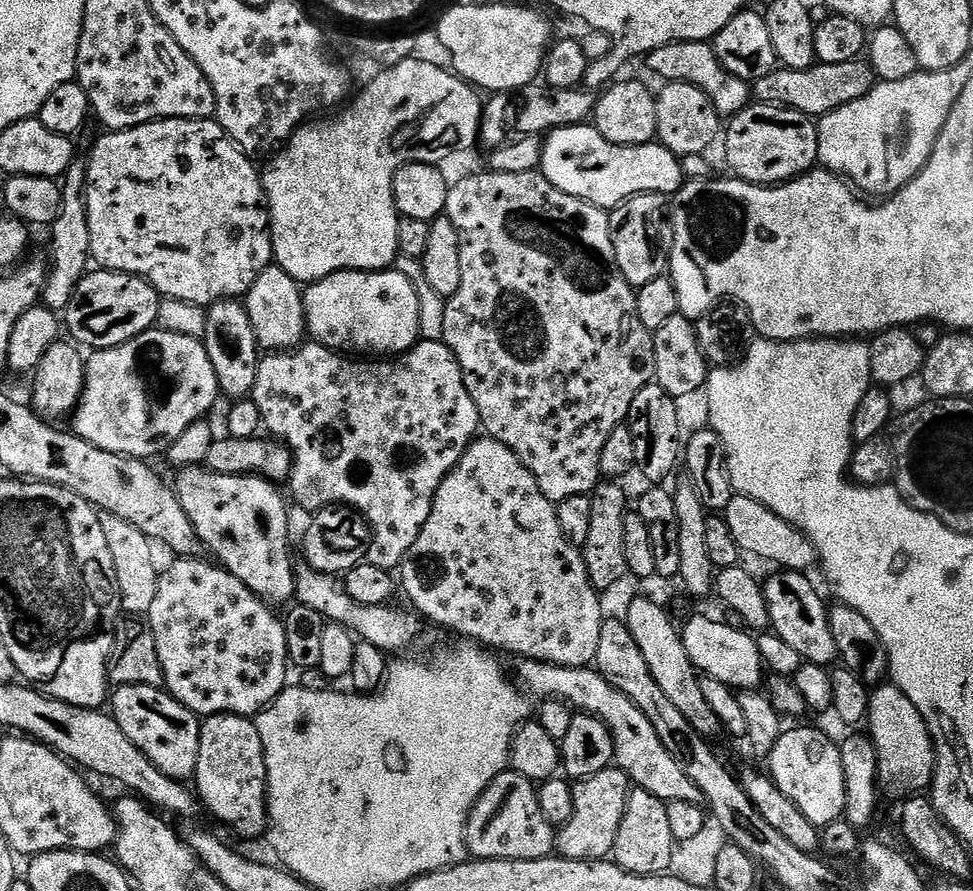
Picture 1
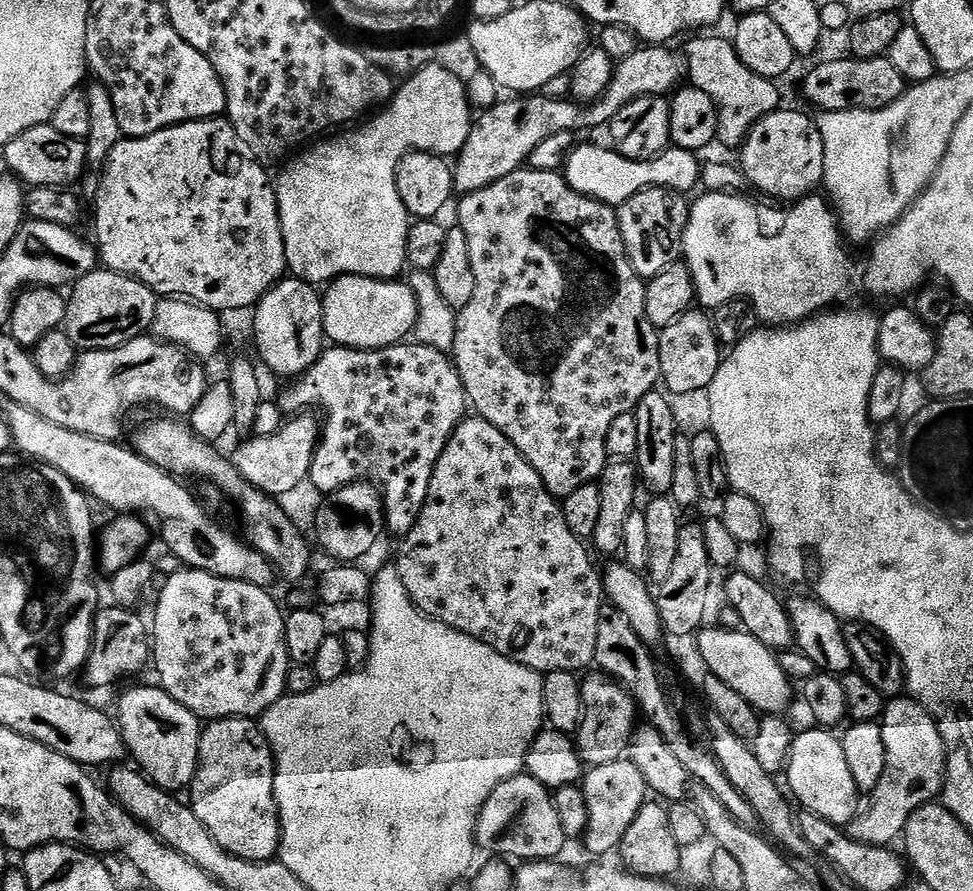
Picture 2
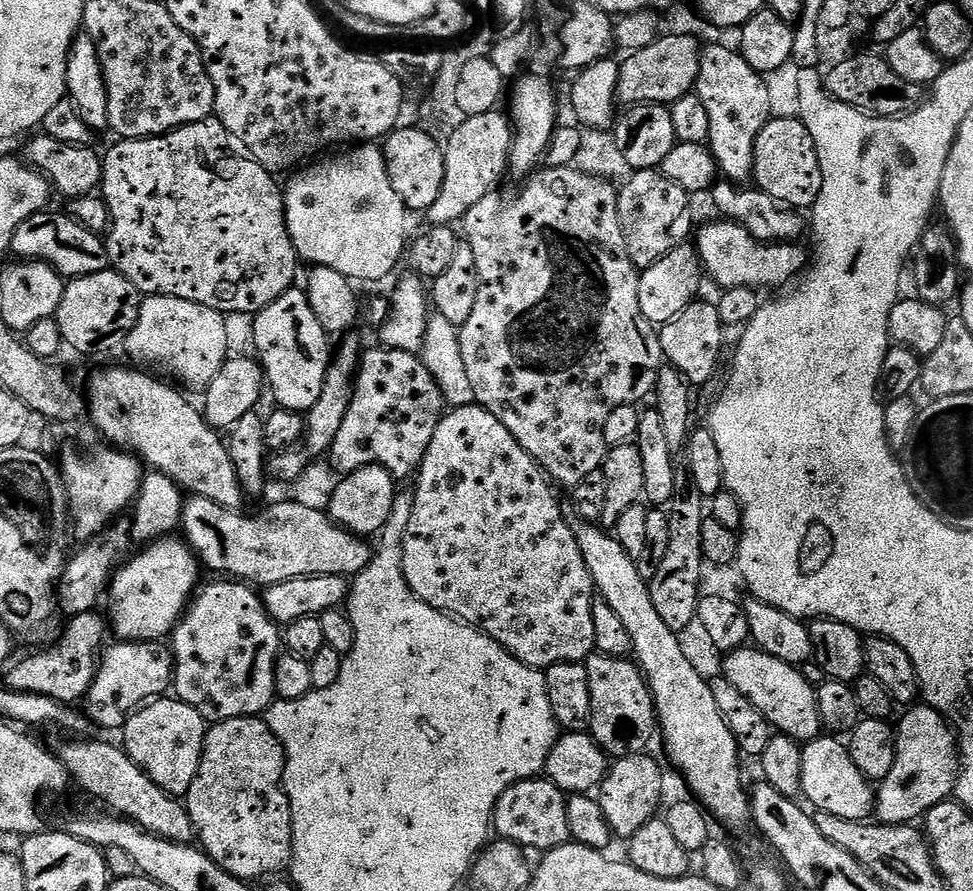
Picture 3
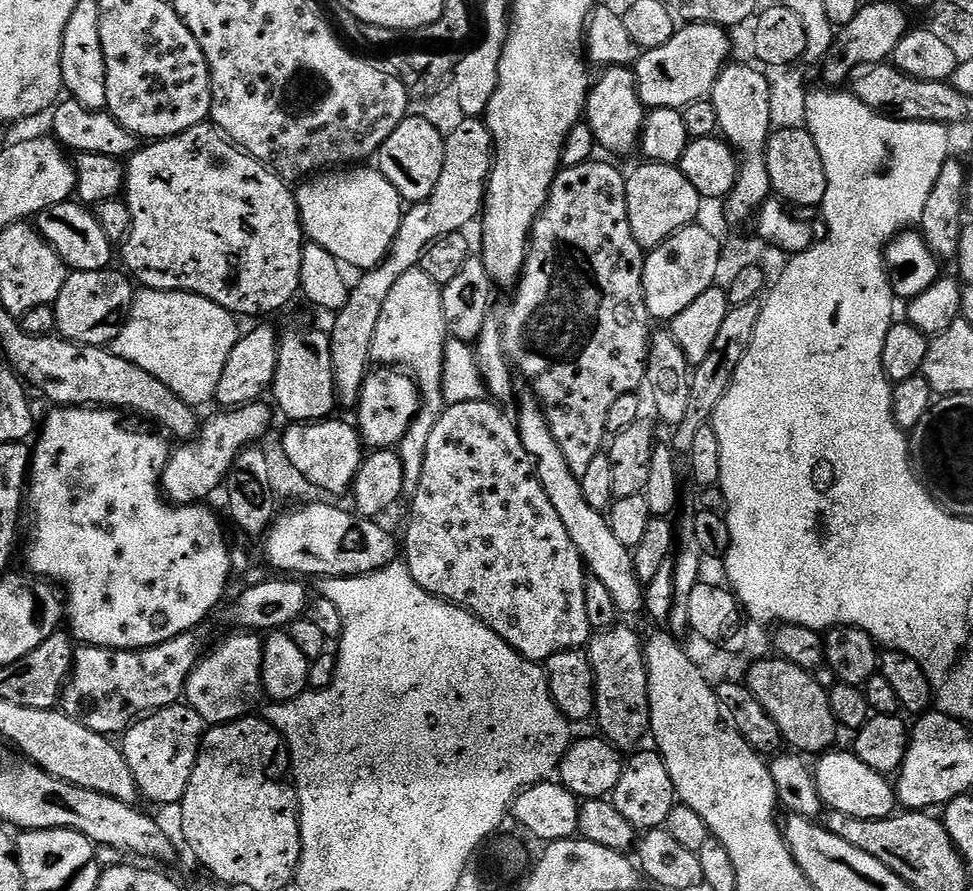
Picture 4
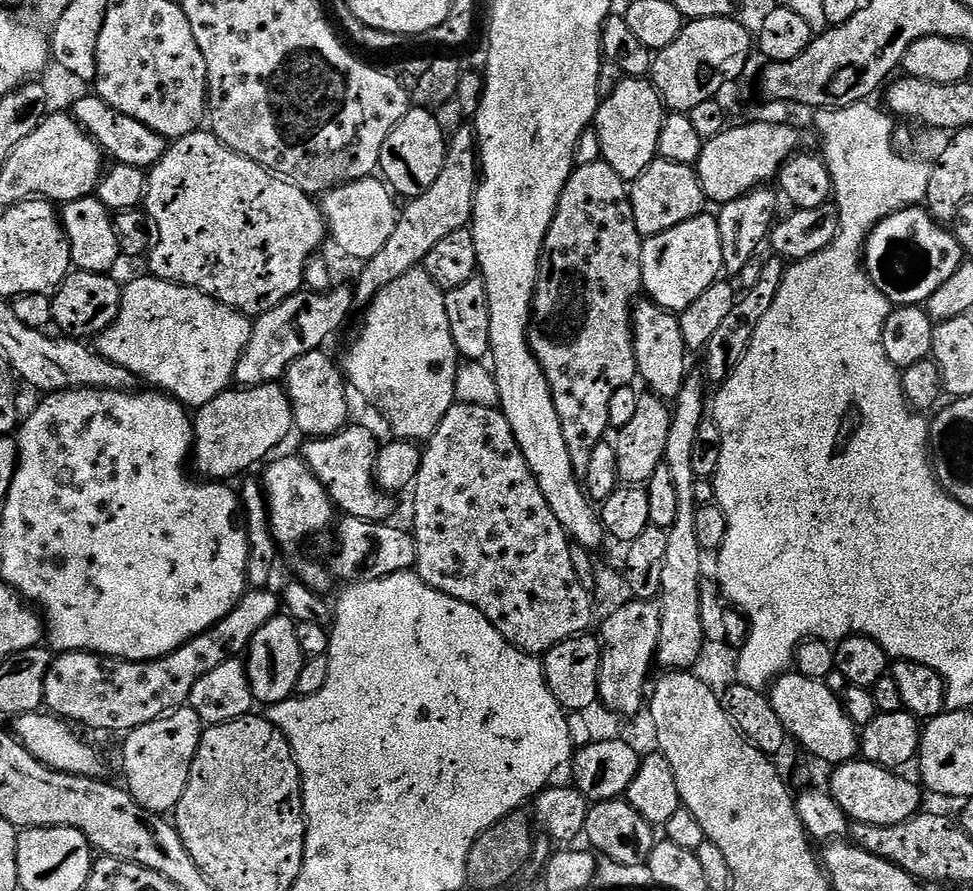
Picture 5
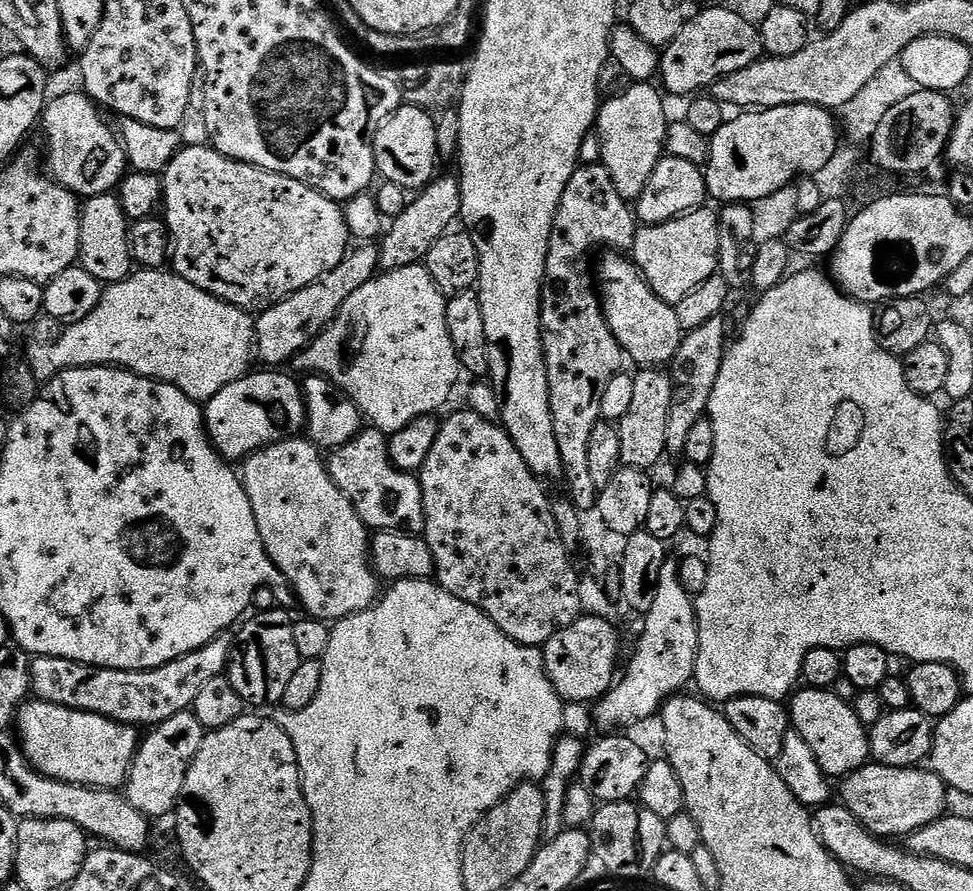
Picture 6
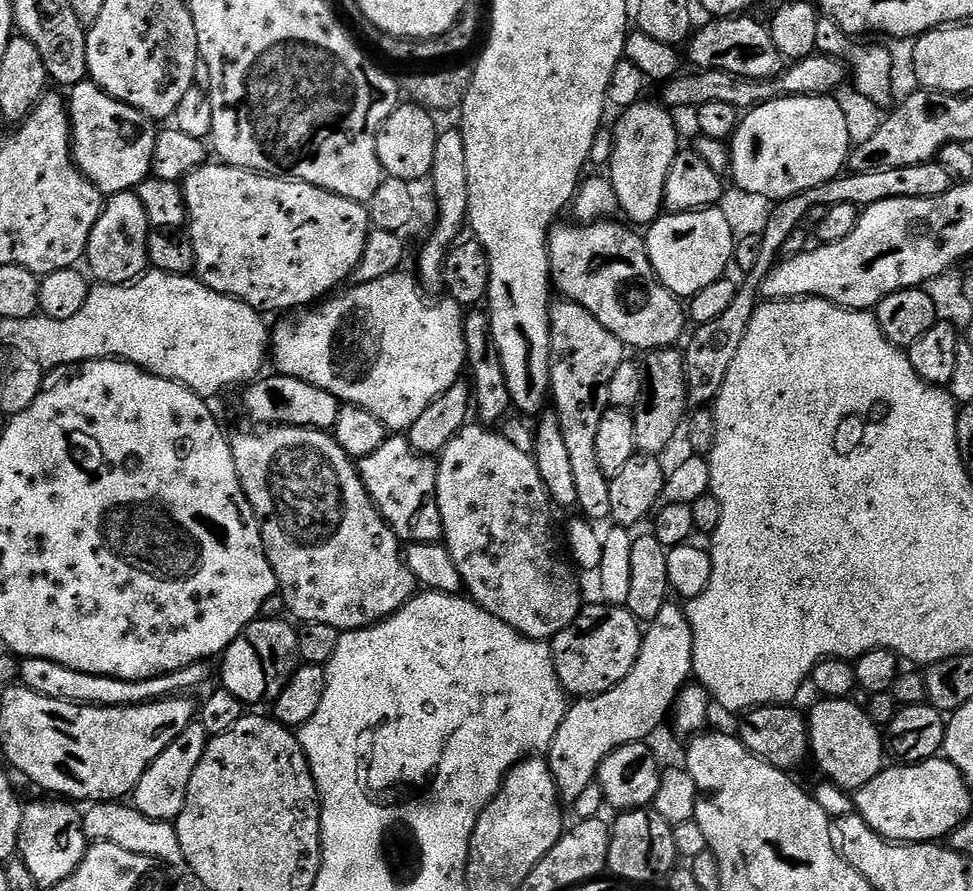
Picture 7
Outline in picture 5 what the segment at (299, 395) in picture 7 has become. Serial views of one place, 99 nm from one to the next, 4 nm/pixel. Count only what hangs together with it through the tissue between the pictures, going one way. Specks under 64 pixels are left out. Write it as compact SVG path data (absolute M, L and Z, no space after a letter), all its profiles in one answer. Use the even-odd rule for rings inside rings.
M270 383L258 386L231 388L227 392L218 394L214 402L199 409L194 416L194 443L192 456L196 468L205 472L207 479L212 482L228 482L231 476L243 477L247 468L255 466L259 460L267 461L270 454L275 453L276 447L282 438L293 428L292 407L290 398L279 383Z

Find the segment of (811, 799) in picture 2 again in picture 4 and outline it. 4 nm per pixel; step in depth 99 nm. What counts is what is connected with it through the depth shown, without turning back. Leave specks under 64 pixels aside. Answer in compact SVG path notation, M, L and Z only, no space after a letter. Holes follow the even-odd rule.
M829 750L819 757L814 767L816 792L825 809L846 814L850 818L881 820L897 811L898 801L894 784L885 773L870 770L866 762L857 758L855 751L836 752Z

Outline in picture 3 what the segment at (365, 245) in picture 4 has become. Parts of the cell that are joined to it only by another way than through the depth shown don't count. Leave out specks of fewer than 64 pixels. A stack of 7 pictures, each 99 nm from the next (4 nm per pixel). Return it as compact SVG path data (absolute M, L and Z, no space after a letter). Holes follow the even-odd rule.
M364 142L341 152L344 152L341 156L329 155L301 167L291 177L293 180L289 182L288 188L286 184L283 194L288 233L296 247L297 257L301 261L309 260L309 265L338 270L338 274L347 276L353 282L384 280L405 255L406 241L410 236L409 209L404 207L402 198L394 194L394 186L390 186L390 174L386 170L383 147Z

